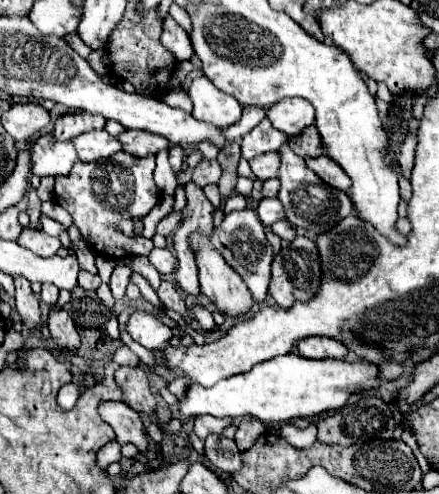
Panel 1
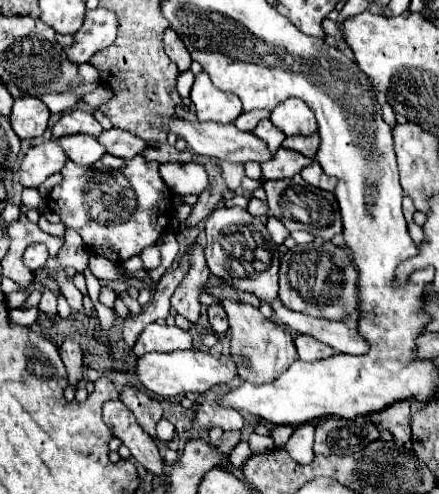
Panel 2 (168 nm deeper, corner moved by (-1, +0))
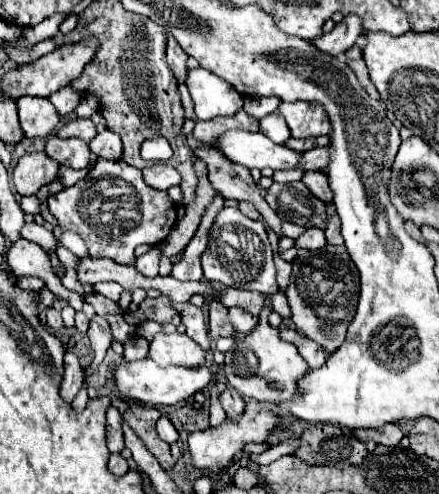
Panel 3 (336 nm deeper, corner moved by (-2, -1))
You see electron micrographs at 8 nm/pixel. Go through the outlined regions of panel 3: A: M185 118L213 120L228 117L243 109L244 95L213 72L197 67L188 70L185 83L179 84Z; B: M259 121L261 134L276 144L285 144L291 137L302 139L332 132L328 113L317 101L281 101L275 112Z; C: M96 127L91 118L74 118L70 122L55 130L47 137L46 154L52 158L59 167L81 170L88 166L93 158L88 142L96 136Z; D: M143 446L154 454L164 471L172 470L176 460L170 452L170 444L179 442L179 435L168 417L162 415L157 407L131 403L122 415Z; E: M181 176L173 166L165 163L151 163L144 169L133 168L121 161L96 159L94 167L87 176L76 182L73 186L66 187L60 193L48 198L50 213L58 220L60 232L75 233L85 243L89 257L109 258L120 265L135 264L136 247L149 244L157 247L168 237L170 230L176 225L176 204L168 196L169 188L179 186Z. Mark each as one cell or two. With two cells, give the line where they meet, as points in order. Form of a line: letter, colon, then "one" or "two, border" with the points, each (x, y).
A: two, border (185, 83), (194, 105), (194, 115), (197, 118)
B: two, border (276, 109), (284, 119), (291, 136)
C: two, border (54, 134), (63, 138), (78, 137), (87, 143)
D: two, border (163, 415), (156, 421), (156, 433), (169, 445)
E: two, border (141, 169), (142, 179), (147, 185), (154, 189), (165, 191)

